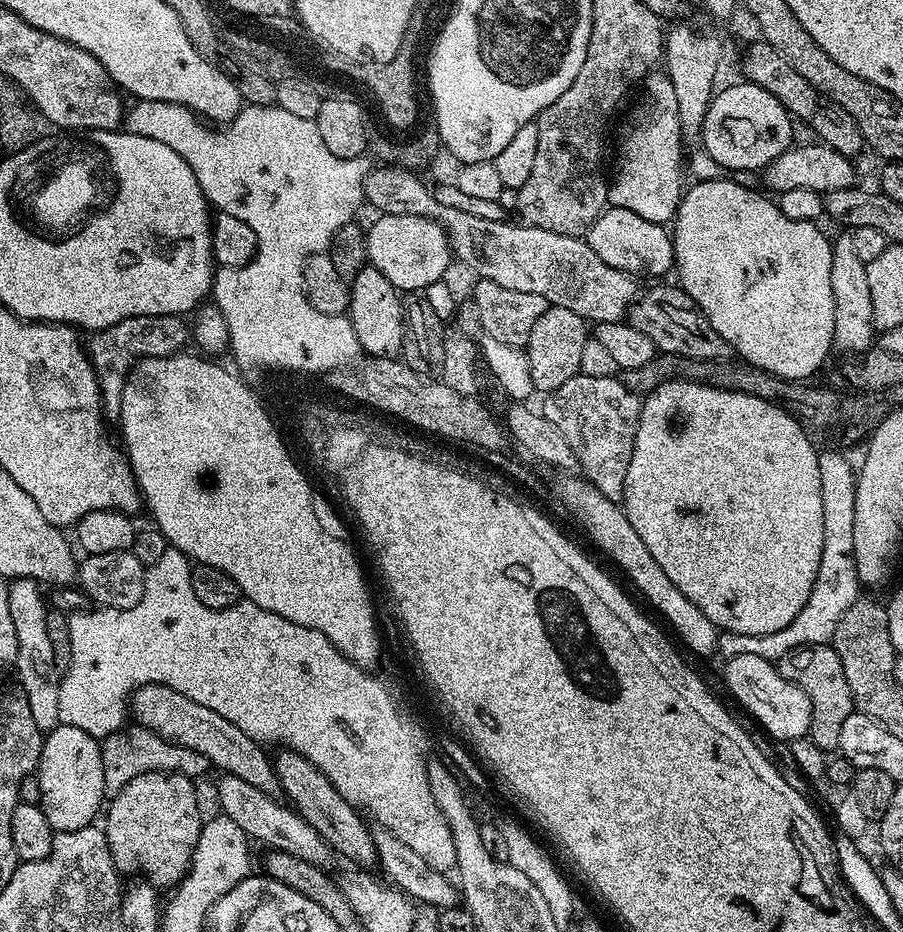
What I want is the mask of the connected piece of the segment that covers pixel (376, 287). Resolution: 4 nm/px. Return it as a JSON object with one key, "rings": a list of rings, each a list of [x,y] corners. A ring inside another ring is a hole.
{"rings":[[[365,266],[361,272],[350,281],[350,291],[348,293],[348,311],[347,319],[351,320],[354,326],[354,334],[358,334],[358,342],[361,349],[368,356],[390,356],[399,357],[404,350],[404,309],[405,305],[400,304],[402,299],[401,293],[390,282],[390,278],[386,278],[386,274],[382,274],[382,270],[371,266]]]}

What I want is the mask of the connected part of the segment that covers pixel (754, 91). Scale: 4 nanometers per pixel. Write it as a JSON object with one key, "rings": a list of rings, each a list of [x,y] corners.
{"rings":[[[739,82],[729,88],[721,87],[708,103],[704,131],[702,133],[703,151],[712,160],[713,165],[721,164],[724,168],[733,168],[736,172],[752,172],[762,170],[778,154],[793,147],[793,117],[762,86]]]}

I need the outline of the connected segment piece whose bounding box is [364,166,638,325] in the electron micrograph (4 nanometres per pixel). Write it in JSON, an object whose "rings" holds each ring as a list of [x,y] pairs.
{"rings":[[[376,166],[369,171],[364,179],[364,198],[370,205],[373,204],[377,213],[389,216],[390,214],[414,214],[424,216],[428,220],[436,220],[444,227],[448,236],[448,245],[452,247],[452,255],[457,261],[461,260],[466,267],[481,280],[498,282],[498,286],[506,286],[506,290],[522,290],[522,294],[538,294],[546,298],[548,305],[554,308],[574,310],[585,322],[593,325],[624,320],[628,309],[636,301],[638,295],[637,281],[622,270],[614,270],[614,266],[606,266],[598,254],[588,244],[587,239],[566,234],[554,234],[554,230],[533,228],[531,224],[515,222],[508,224],[507,219],[491,220],[478,218],[474,214],[462,214],[462,210],[454,210],[454,206],[442,206],[435,193],[424,186],[417,173],[405,170],[399,166]]]}

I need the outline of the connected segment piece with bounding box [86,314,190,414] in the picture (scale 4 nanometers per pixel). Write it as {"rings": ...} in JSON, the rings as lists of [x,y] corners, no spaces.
{"rings":[[[142,314],[91,333],[89,340],[92,341],[87,341],[86,351],[100,383],[100,399],[109,413],[116,414],[120,410],[120,395],[133,366],[148,356],[177,355],[183,349],[180,347],[189,343],[190,324],[183,315]]]}

